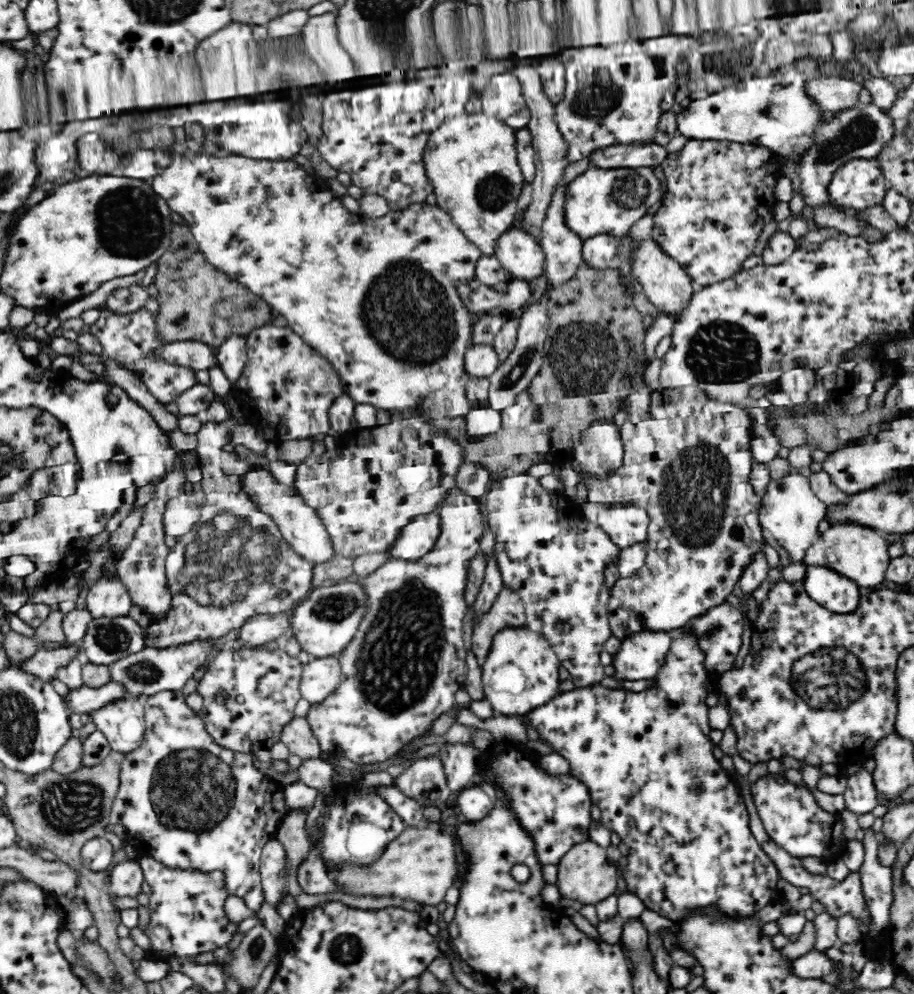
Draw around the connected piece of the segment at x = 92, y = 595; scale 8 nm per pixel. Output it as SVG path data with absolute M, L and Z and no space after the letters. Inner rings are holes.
M107 575L94 584L93 588L88 592L86 598L87 612L94 618L122 618L129 616L130 610L132 610L133 602L125 587L119 582L119 580L110 580Z

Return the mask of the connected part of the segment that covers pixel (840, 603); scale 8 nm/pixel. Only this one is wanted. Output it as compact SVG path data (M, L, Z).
M818 565L807 566L802 582L810 599L837 614L854 612L863 592L836 570Z

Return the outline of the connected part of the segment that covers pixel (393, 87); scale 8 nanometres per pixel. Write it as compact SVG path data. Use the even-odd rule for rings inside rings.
M426 78L328 94L321 100L323 122L318 151L322 160L338 172L348 173L351 184L359 186L364 195L378 194L386 198L390 211L406 210L411 204L424 203L426 196L433 190L426 177L422 158L429 135L440 124L440 120L436 120L438 116L434 114L436 106L432 106L432 102L436 102L436 98L440 102L444 90L446 86L440 84L440 78Z

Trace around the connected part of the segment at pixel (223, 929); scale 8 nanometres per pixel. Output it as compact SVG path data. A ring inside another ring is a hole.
M152 857L139 858L139 863L144 873L144 879L150 887L149 903L146 905L149 912L149 922L142 929L144 935L148 937L148 943L150 943L150 948L147 951L151 952L149 957L160 958L160 961L166 963L171 958L178 958L181 965L185 965L187 962L200 964L196 961L199 955L222 948L232 940L232 937L238 932L240 922L228 919L226 911L224 911L225 900L233 894L229 894L227 891L225 874L221 870L202 872L195 868L186 868L186 870L169 868Z

